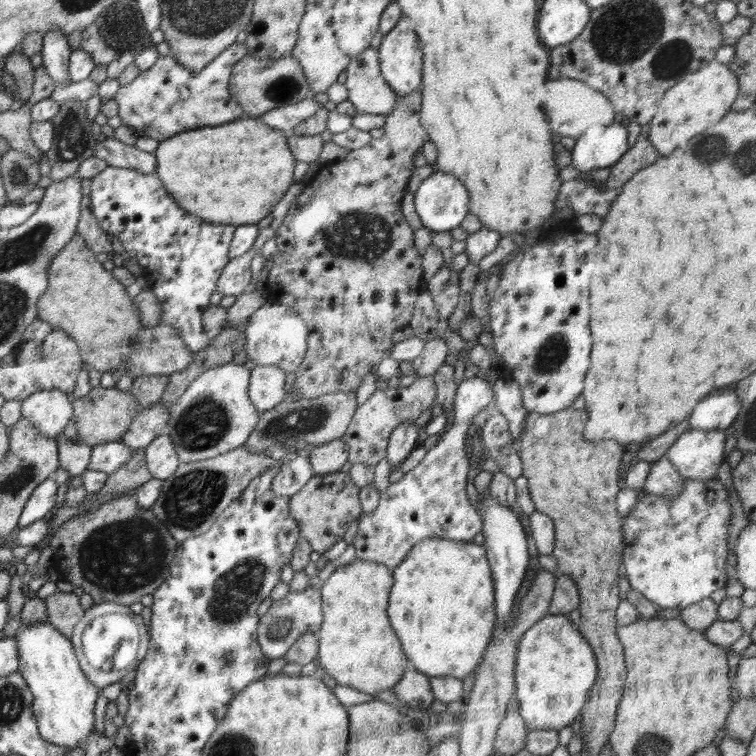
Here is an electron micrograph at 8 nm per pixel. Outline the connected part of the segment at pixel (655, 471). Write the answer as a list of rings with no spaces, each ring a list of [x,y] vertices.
[[[666,455],[651,462],[650,472],[645,476],[644,488],[647,494],[658,494],[666,498],[674,498],[684,490],[684,478],[674,468]]]

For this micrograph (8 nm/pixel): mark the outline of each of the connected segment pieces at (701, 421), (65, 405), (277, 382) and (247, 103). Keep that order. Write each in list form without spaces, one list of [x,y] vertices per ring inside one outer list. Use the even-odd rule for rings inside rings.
[[[718,392],[698,402],[687,421],[691,429],[724,431],[732,426],[740,410],[741,400],[736,392]]]
[[[60,390],[39,391],[21,402],[21,418],[30,422],[34,430],[42,434],[42,438],[56,439],[72,418],[72,402],[66,398],[66,393]]]
[[[257,365],[250,374],[248,397],[258,412],[281,404],[285,398],[287,373],[274,366]]]
[[[290,53],[282,55],[278,60],[258,60],[250,54],[244,56],[232,67],[229,93],[231,98],[242,107],[245,117],[259,117],[277,106],[296,104],[314,95],[304,76],[302,67],[296,57]]]

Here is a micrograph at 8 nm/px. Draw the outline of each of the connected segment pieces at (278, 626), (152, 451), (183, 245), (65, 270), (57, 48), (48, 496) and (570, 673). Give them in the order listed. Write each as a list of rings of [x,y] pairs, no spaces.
[[[308,586],[304,590],[289,591],[284,598],[274,601],[259,619],[255,636],[262,652],[272,660],[282,658],[300,636],[307,633],[317,634],[322,623],[321,587]]]
[[[166,433],[158,436],[145,447],[145,463],[153,478],[164,480],[179,467],[179,458],[174,443]]]
[[[108,165],[92,178],[89,197],[99,227],[107,232],[128,258],[135,259],[143,268],[141,280],[150,286],[162,309],[160,324],[173,326],[192,353],[204,350],[211,339],[203,329],[202,313],[210,305],[210,296],[217,291],[216,283],[223,268],[230,262],[229,246],[236,226],[210,222],[197,214],[187,213],[167,193],[155,171],[144,174],[134,169]]]
[[[76,234],[50,264],[49,288],[40,298],[38,307],[42,320],[77,339],[88,369],[102,374],[111,371],[126,374],[126,358],[135,351],[136,334],[145,326],[124,286],[102,265],[94,260],[85,238]]]
[[[52,29],[43,34],[43,43],[39,52],[42,55],[42,64],[59,87],[63,87],[64,81],[68,80],[71,52],[67,36],[60,29]]]
[[[47,478],[34,490],[29,503],[21,516],[20,528],[40,520],[54,508],[56,504],[58,483],[55,479]]]
[[[546,614],[522,635],[517,648],[514,670],[514,697],[519,702],[519,713],[523,716],[527,727],[562,730],[570,725],[578,714],[581,714],[584,702],[588,700],[590,689],[595,683],[598,667],[592,647],[578,632],[577,626],[572,623],[568,615]]]

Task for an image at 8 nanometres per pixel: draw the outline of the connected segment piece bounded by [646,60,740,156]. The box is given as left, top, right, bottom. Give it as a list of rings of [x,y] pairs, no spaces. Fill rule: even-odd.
[[[712,60],[696,72],[684,75],[674,86],[666,90],[662,100],[657,104],[653,119],[648,124],[646,135],[653,148],[660,150],[660,156],[666,156],[678,148],[684,148],[692,137],[702,134],[716,124],[730,110],[739,94],[738,77],[729,69],[728,64]]]

